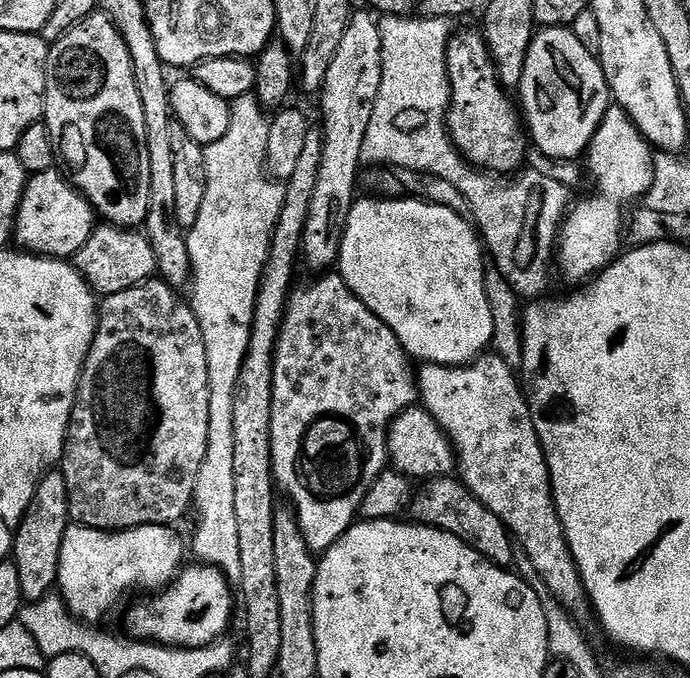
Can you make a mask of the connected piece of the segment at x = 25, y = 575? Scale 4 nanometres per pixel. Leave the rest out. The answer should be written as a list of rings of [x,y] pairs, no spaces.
[[[60,470],[45,471],[43,478],[36,484],[36,493],[26,510],[26,514],[21,518],[19,524],[15,525],[12,537],[11,555],[14,557],[14,563],[18,566],[18,579],[22,582],[22,594],[25,601],[39,600],[41,596],[51,593],[57,587],[62,538],[69,527],[68,491],[66,490],[64,473]]]

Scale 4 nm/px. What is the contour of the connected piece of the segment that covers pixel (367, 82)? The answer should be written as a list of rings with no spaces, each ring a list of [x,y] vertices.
[[[353,11],[346,34],[342,34],[334,62],[330,62],[330,70],[326,70],[324,84],[318,93],[320,116],[324,119],[322,166],[318,166],[318,184],[314,186],[314,198],[310,198],[310,214],[306,218],[302,245],[303,263],[308,263],[316,274],[327,273],[331,269],[328,267],[339,261],[346,218],[357,195],[356,171],[362,168],[362,142],[382,86],[380,20],[371,11],[363,11]]]

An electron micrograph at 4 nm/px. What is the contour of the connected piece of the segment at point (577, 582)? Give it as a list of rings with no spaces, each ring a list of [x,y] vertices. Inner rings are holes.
[[[481,354],[471,364],[451,368],[424,364],[418,372],[418,400],[438,422],[456,451],[459,479],[486,506],[494,510],[509,532],[522,543],[548,587],[548,596],[571,612],[577,621],[590,616],[588,592],[572,557],[552,497],[548,463],[534,430],[528,397],[517,373],[502,357]]]

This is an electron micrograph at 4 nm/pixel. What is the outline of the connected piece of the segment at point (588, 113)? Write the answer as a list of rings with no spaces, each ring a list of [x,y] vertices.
[[[541,27],[535,33],[530,42],[530,50],[526,54],[526,66],[522,74],[522,82],[518,89],[520,95],[519,103],[522,105],[522,116],[526,121],[527,131],[530,133],[530,140],[535,147],[542,150],[542,154],[550,154],[550,158],[562,158],[563,160],[576,160],[583,157],[588,151],[588,145],[592,143],[594,134],[598,130],[598,126],[603,122],[605,114],[610,107],[610,93],[608,91],[608,83],[604,77],[604,71],[600,65],[599,59],[590,54],[590,50],[586,50],[586,46],[582,46],[582,42],[578,42],[578,38],[574,38],[571,27]]]

